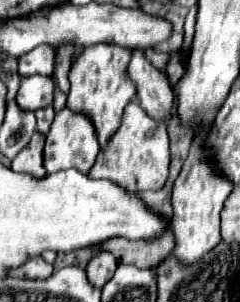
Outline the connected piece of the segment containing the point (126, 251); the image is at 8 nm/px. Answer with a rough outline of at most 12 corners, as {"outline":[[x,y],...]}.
{"outline":[[165,231],[155,243],[109,239],[99,251],[117,261],[155,267],[173,249],[175,237]]}

